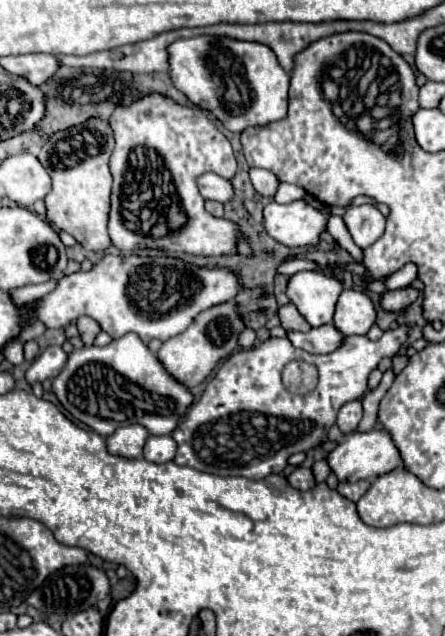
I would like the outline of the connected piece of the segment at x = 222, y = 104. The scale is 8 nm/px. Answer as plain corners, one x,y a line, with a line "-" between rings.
198,36
176,40
168,52
174,86
184,92
192,104
212,112
230,132
242,132
248,126
264,126
286,118
290,76
280,68
268,46
232,38

